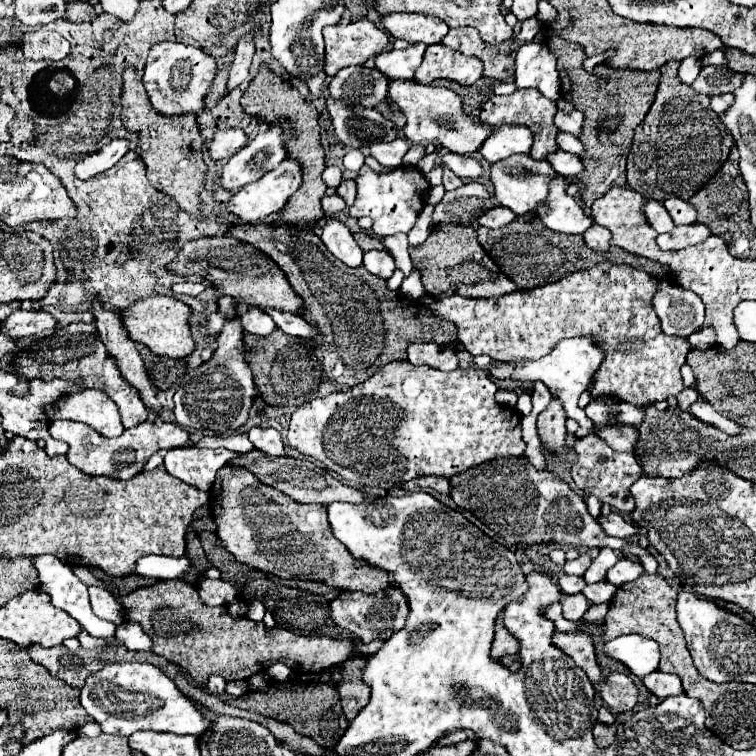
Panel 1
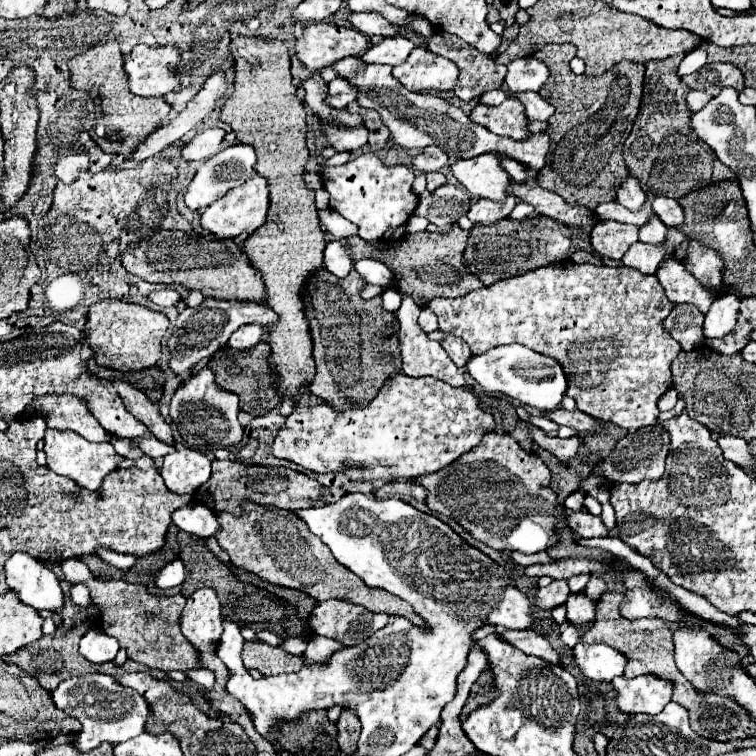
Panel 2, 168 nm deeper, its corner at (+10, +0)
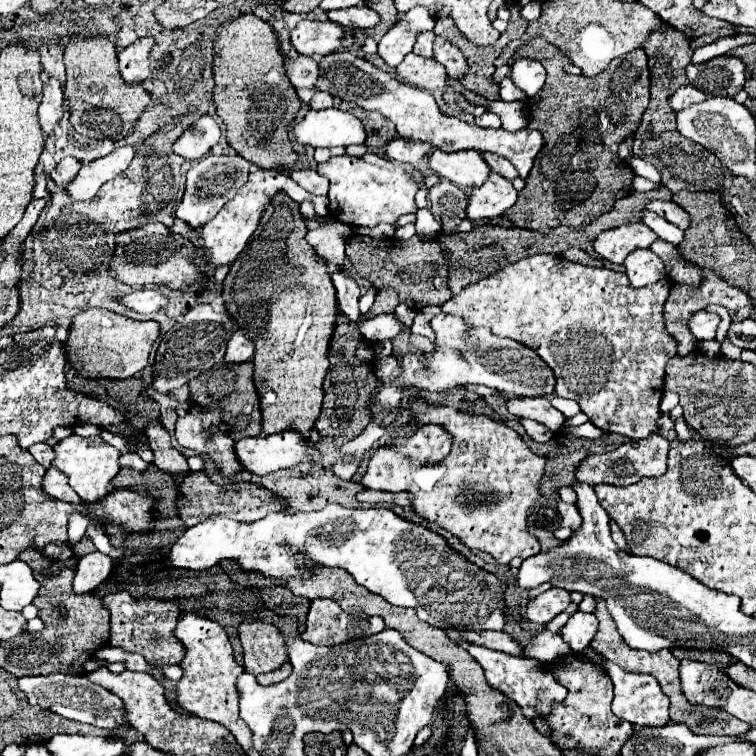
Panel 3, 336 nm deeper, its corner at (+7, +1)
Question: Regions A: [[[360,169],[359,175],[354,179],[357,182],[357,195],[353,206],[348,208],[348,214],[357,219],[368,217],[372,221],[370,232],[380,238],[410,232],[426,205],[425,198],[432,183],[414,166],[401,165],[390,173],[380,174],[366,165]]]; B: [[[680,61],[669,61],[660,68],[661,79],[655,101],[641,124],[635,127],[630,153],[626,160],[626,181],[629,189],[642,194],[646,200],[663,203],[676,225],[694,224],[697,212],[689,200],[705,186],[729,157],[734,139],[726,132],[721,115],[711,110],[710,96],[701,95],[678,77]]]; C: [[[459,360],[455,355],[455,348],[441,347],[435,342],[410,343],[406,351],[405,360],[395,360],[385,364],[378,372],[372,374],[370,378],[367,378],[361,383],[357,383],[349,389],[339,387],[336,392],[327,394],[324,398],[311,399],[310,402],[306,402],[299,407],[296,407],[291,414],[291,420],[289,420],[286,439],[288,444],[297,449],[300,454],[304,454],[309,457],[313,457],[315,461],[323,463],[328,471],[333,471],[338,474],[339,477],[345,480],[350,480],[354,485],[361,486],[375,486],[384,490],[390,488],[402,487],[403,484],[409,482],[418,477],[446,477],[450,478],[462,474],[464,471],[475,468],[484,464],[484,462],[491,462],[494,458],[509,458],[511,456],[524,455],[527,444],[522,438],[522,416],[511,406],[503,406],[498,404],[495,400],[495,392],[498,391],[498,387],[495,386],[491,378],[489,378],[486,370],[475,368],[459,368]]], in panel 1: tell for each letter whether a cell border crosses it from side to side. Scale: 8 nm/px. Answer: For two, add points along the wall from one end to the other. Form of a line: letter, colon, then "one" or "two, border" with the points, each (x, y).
A: one
B: two, border (688, 201), (677, 196), (671, 196), (661, 202)
C: two, border (406, 360), (415, 365), (431, 365), (442, 370), (458, 368)

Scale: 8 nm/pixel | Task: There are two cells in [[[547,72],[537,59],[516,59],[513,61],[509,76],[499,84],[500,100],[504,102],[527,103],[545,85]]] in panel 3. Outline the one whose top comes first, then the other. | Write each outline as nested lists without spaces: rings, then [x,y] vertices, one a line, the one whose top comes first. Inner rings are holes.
[[[523,58],[513,61],[509,77],[512,84],[525,91],[529,98],[534,98],[544,87],[547,72],[541,61]]]
[[[509,76],[504,77],[499,84],[500,100],[504,102],[522,102],[527,103],[529,96],[525,91],[518,88],[518,86],[512,84],[512,80]]]

